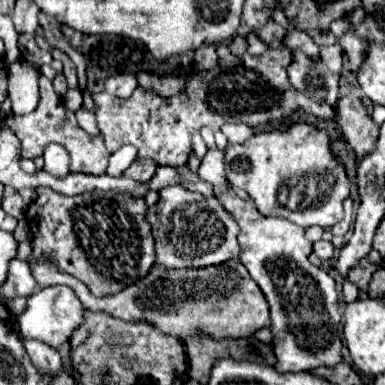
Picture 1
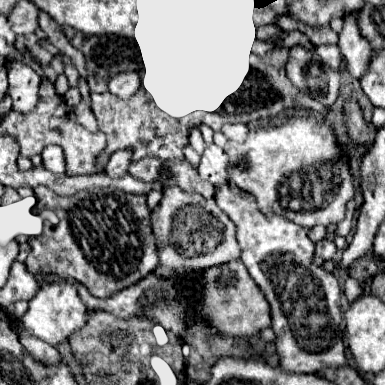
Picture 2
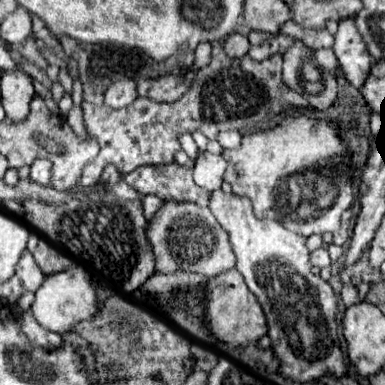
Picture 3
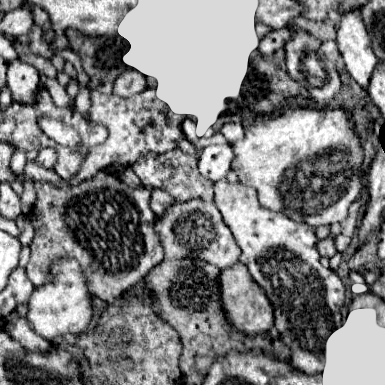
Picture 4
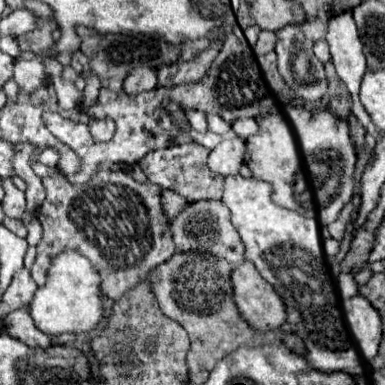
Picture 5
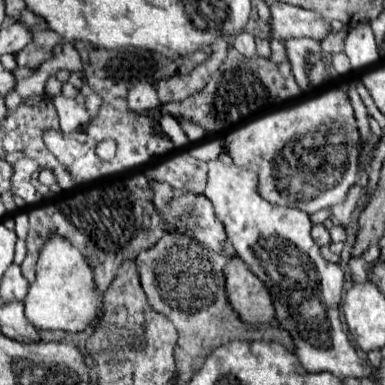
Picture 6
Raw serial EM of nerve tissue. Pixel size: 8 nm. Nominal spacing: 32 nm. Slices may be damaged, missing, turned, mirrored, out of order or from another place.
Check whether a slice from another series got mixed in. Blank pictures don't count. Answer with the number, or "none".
none

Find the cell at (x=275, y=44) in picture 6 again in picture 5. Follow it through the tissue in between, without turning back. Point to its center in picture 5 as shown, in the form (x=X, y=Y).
(x=266, y=43)

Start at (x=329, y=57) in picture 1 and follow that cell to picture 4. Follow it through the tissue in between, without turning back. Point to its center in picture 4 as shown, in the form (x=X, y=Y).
(x=332, y=52)

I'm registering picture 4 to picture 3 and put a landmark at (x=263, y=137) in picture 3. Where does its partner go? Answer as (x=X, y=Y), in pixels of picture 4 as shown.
(x=267, y=131)

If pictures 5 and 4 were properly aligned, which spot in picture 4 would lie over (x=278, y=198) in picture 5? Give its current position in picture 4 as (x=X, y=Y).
(x=267, y=201)

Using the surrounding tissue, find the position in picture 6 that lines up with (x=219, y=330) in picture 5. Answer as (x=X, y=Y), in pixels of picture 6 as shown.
(x=207, y=324)

